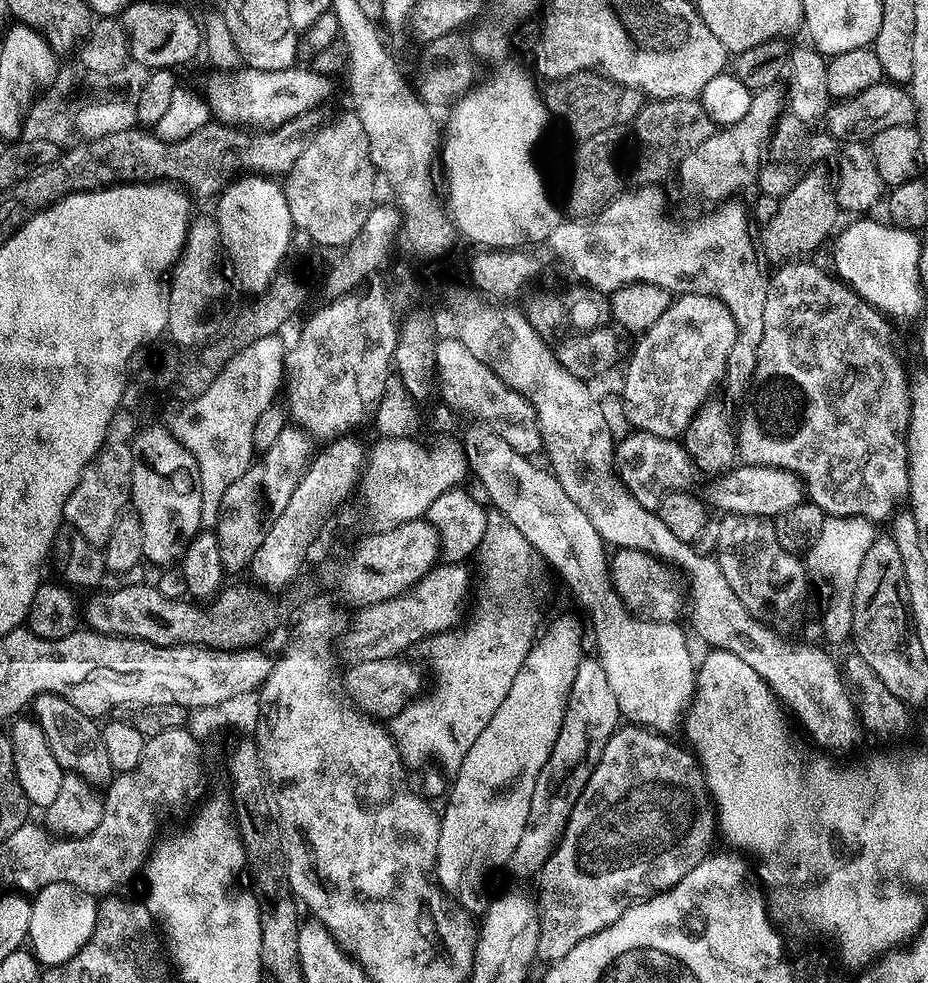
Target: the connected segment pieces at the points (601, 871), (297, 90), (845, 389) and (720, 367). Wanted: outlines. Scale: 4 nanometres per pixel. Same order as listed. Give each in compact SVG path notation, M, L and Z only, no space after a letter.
M621 726L617 728L616 733L606 742L606 746L600 755L600 761L594 766L594 770L590 774L584 789L581 790L580 796L570 805L568 821L558 839L558 843L546 858L540 871L535 873L534 876L534 880L536 880L534 905L538 928L536 954L541 961L544 959L543 963L545 965L566 958L566 954L570 954L570 950L574 950L574 946L578 946L578 942L598 934L598 930L606 930L614 922L618 922L618 918L622 918L622 914L626 914L628 908L632 908L636 904L650 899L651 896L665 892L666 889L682 882L682 878L686 878L686 874L690 874L690 870L694 870L694 866L698 866L698 862L702 862L705 856L713 851L712 843L715 842L716 836L718 840L718 809L711 792L708 791L708 784L704 781L704 774L695 763L683 764L682 761L675 760L668 753L668 744L664 740L667 739L663 735L639 726Z
M293 66L286 70L274 70L273 72L245 67L242 76L236 76L240 74L221 75L219 77L221 80L209 92L206 92L206 99L215 119L229 126L248 126L244 124L253 124L251 126L253 129L267 130L276 128L279 124L286 123L287 120L293 120L296 116L306 114L312 108L321 107L325 103L323 101L325 81L307 67L304 67L305 69L300 67Z
M789 262L777 267L773 271L776 273L768 276L766 310L762 317L762 346L758 346L758 362L750 389L752 408L745 410L740 428L738 424L738 456L745 465L781 468L792 472L802 481L807 499L817 504L824 511L825 517L859 516L869 522L888 522L896 516L901 507L899 504L908 500L911 480L908 469L908 423L912 414L912 393L908 372L904 369L903 358L896 353L896 348L888 337L889 321L843 280L832 274L827 276L818 265L808 263L812 262Z
M681 295L678 302L671 304L666 314L639 337L640 342L628 360L628 369L624 372L624 416L633 424L632 428L637 433L646 432L660 439L683 437L692 420L707 405L704 403L708 395L721 387L735 337L736 323L721 300Z

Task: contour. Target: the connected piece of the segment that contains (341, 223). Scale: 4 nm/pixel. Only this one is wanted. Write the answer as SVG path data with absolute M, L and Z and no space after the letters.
M348 114L341 120L333 119L331 123L320 129L319 132L309 141L309 144L304 151L302 158L298 162L294 162L294 166L286 174L286 179L283 181L282 187L284 193L288 196L288 205L290 206L290 218L292 219L293 225L297 229L300 228L309 236L310 239L315 243L314 245L319 247L340 247L344 249L354 239L355 235L358 234L359 230L362 229L362 224L366 222L367 215L370 214L373 205L377 203L378 197L376 197L376 180L378 184L378 173L375 166L372 164L370 158L370 146L368 145L368 139L366 138L366 130L362 130L362 122L358 122L358 118L354 114Z

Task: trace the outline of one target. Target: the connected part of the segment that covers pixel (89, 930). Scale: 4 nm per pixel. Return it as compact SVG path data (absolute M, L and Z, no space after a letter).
M41 890L31 897L30 926L27 943L37 960L44 966L64 964L94 934L97 901L85 892L75 890Z

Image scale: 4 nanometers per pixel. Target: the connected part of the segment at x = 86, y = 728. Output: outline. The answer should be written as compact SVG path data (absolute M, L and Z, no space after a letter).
M43 692L31 702L30 712L42 734L46 734L46 742L50 742L54 758L65 770L82 777L93 786L107 785L113 779L114 773L110 758L107 757L106 744L102 741L101 725L93 717L70 706L66 698L49 692Z

